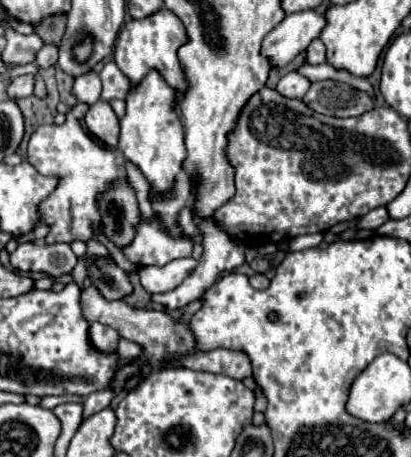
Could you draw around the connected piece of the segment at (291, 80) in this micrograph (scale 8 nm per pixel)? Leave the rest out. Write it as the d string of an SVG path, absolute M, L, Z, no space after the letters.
M287 73L279 83L277 83L277 93L281 93L283 97L287 97L287 99L301 99L305 93L307 93L307 89L309 89L309 79L305 79L305 77L301 77L299 73Z

